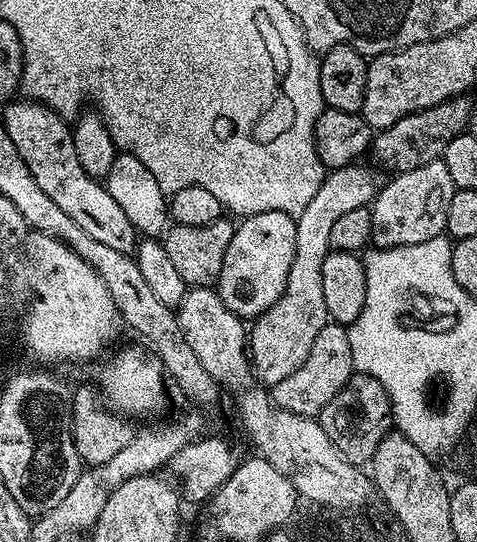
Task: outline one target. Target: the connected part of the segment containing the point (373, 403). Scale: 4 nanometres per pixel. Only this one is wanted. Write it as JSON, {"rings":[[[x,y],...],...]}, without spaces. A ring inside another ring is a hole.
{"rings":[[[356,373],[346,382],[344,389],[340,389],[340,393],[336,393],[336,397],[324,405],[320,422],[324,433],[332,437],[336,449],[340,449],[348,461],[359,465],[369,464],[376,453],[376,445],[380,445],[380,441],[392,430],[390,398],[376,377]]]}

